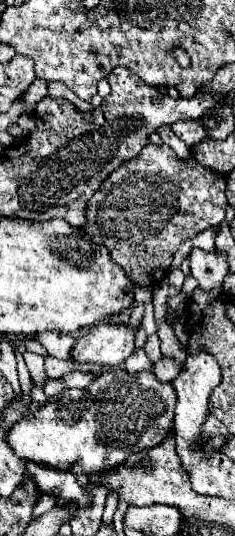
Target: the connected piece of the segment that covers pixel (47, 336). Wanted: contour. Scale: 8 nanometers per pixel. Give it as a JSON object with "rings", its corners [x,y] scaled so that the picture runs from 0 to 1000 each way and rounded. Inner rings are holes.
{"rings":[[[187,618],[187,621],[162,621],[153,632],[204,651],[204,659],[238,670],[289,670],[323,632],[306,625],[255,625],[238,618]]]}

